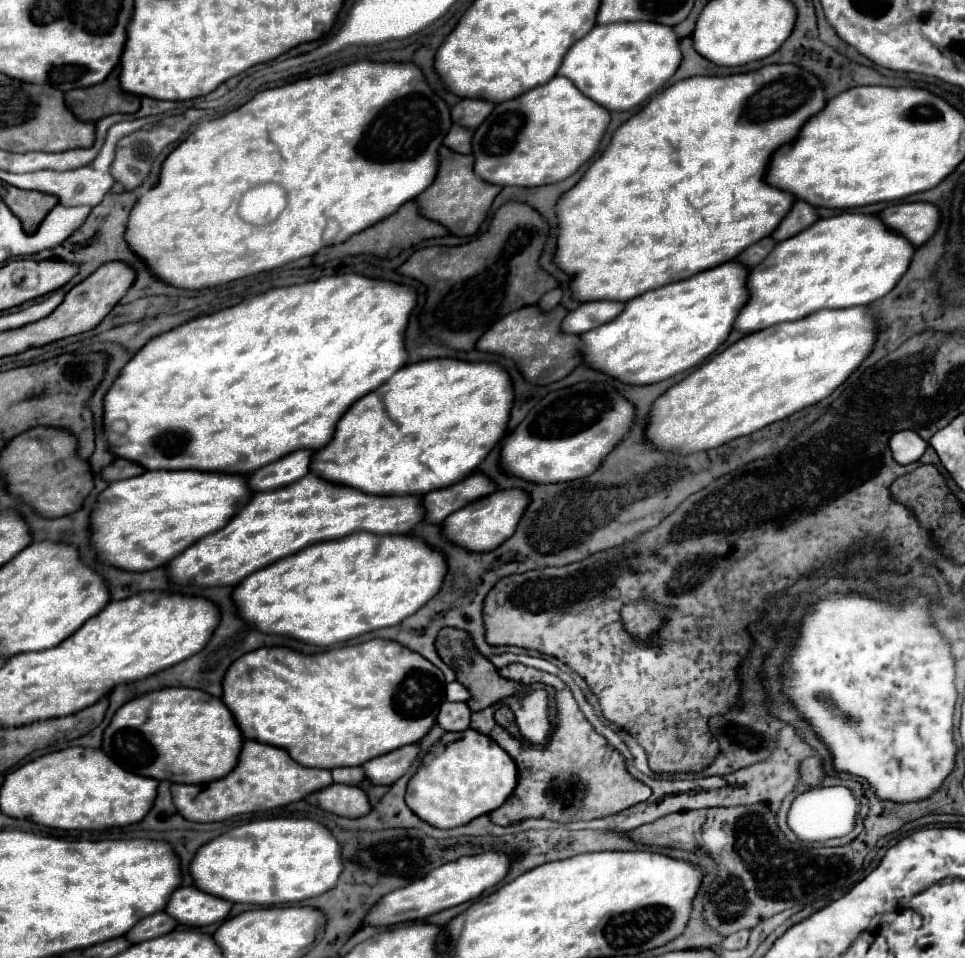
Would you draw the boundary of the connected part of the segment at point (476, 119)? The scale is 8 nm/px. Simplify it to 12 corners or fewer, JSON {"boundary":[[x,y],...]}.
{"boundary":[[461,99],[453,123],[475,129],[491,111],[489,101]]}

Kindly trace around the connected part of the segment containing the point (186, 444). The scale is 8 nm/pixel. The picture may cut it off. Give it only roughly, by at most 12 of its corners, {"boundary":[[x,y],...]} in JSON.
{"boundary":[[279,287],[149,339],[111,455],[247,475],[407,363],[415,289]]}

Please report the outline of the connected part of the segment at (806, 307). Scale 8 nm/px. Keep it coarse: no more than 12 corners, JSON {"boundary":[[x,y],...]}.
{"boundary":[[875,215],[819,219],[747,275],[733,329],[865,307],[915,247]]}

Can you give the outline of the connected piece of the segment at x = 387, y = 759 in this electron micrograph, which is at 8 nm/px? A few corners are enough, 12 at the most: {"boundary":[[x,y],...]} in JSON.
{"boundary":[[411,743],[367,761],[375,785],[393,785],[411,767],[421,745]]}

